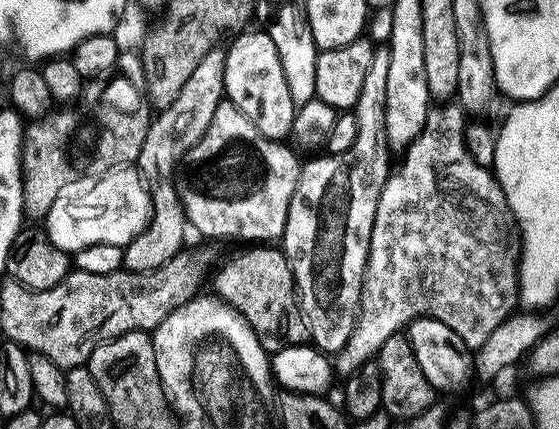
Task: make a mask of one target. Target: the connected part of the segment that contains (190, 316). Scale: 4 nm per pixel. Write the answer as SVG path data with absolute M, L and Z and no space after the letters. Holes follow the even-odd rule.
M193 296L184 305L179 305L174 311L166 314L163 317L164 321L156 329L153 329L155 362L160 371L167 371L167 368L170 370L180 363L186 363L191 353L191 343L193 343L193 339L195 339L195 335L199 331L203 331L203 329L205 331L221 329L221 333L225 333L227 337L231 337L237 343L237 352L243 352L250 360L250 377L272 377L268 350L264 349L259 342L259 337L249 327L247 320L240 316L231 306L224 305L222 301L214 296L211 297ZM235 323L245 324L243 324L243 327L237 327ZM171 337L175 337L175 341Z

